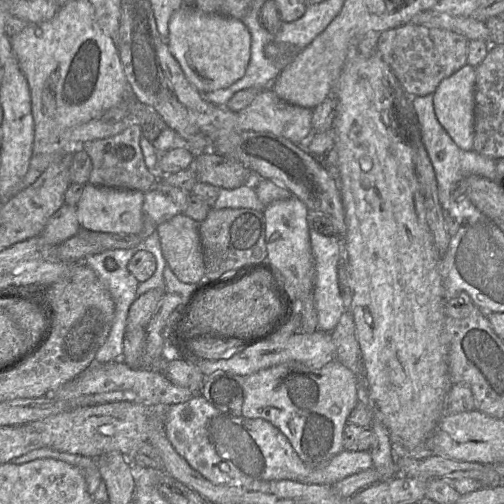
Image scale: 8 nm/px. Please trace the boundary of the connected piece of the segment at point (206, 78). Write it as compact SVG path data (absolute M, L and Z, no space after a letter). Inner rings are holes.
M185 2L170 17L167 39L186 78L201 93L226 88L246 72L251 54L251 34L242 20L205 13Z

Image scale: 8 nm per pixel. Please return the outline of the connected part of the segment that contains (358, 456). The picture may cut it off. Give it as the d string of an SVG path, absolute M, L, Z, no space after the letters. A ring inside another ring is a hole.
M343 450L336 455L325 467L310 469L304 482L309 485L328 485L367 470L372 467L372 457L369 451L353 452Z

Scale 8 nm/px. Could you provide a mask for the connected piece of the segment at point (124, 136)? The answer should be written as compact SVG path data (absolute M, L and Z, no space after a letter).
M134 124L117 135L90 140L78 147L84 150L92 161L88 183L118 189L148 191L159 178L146 167L140 147L140 137L141 126Z

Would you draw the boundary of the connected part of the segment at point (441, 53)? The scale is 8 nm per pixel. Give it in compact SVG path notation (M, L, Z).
M405 24L381 32L377 54L390 66L404 90L413 96L433 94L442 80L467 64L469 40L452 31Z

